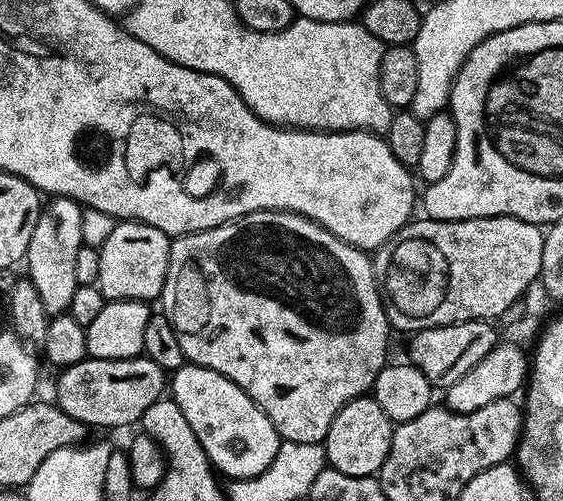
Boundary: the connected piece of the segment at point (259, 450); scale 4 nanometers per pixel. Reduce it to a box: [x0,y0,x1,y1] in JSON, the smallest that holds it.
[169,364,281,479]

